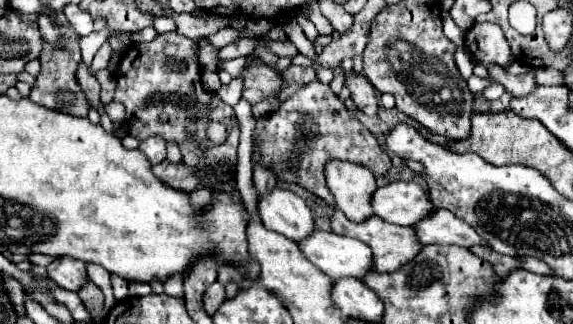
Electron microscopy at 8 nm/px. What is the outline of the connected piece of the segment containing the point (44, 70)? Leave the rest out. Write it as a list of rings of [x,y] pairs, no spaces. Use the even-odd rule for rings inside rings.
[[[55,25],[55,29],[61,33],[61,37],[65,39],[65,49],[53,49],[49,43],[43,41],[43,53],[39,57],[41,61],[41,73],[37,77],[37,83],[35,87],[31,89],[31,95],[29,99],[33,103],[39,103],[47,109],[55,109],[55,111],[61,111],[61,113],[67,113],[67,115],[79,115],[79,117],[87,117],[87,111],[89,111],[89,103],[85,99],[85,93],[81,91],[81,87],[77,85],[77,79],[75,79],[75,69],[81,61],[81,51],[79,51],[79,43],[77,43],[77,33],[73,29],[67,29],[67,27],[59,27]]]

